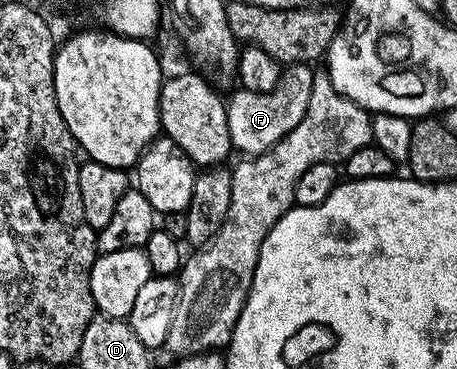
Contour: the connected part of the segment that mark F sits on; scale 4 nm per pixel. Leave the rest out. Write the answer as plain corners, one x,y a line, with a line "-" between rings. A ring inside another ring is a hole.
289,65
284,68
273,91
254,93
242,87
236,88
236,93
225,101
232,150
239,152
240,149
243,155
255,157
266,149
272,149
285,135
289,135
289,131
293,131
293,127
305,119
314,78
311,65

